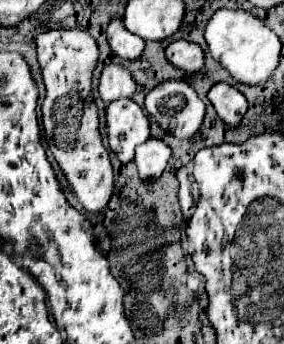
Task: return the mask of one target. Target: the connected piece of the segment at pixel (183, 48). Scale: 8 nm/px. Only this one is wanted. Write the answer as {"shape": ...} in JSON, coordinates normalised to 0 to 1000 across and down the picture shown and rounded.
{"shape":[[[609,119],[588,142],[581,142],[588,177],[651,206],[651,212],[687,212],[715,195],[715,142],[694,125],[665,125],[665,119]]]}

